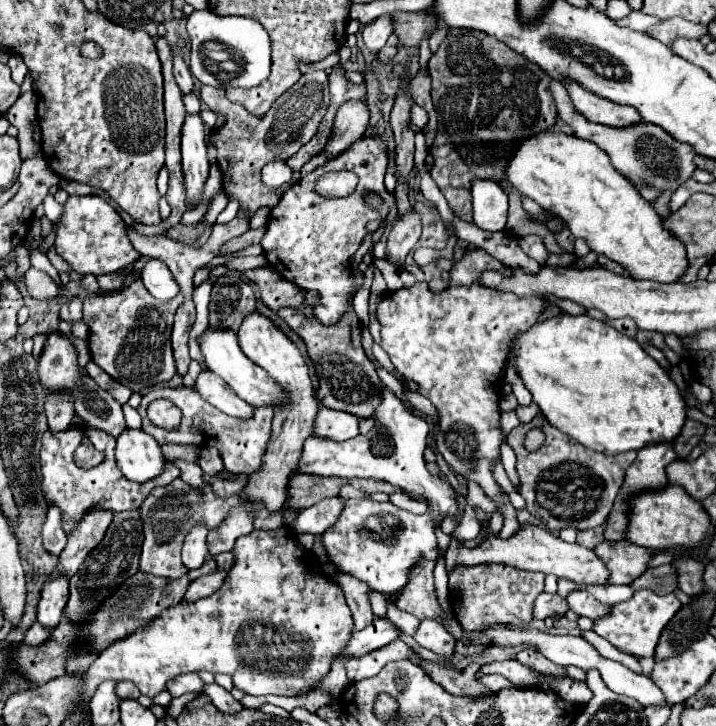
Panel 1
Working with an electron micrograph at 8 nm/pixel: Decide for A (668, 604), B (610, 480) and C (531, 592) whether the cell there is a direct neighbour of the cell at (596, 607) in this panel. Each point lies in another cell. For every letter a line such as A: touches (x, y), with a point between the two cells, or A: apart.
A: touches (606, 615)
B: apart
C: apart

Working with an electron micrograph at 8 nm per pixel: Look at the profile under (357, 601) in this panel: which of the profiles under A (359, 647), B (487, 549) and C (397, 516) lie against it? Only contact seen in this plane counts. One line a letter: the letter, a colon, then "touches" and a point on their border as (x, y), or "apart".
A: touches (365, 626)
B: apart
C: touches (354, 576)

